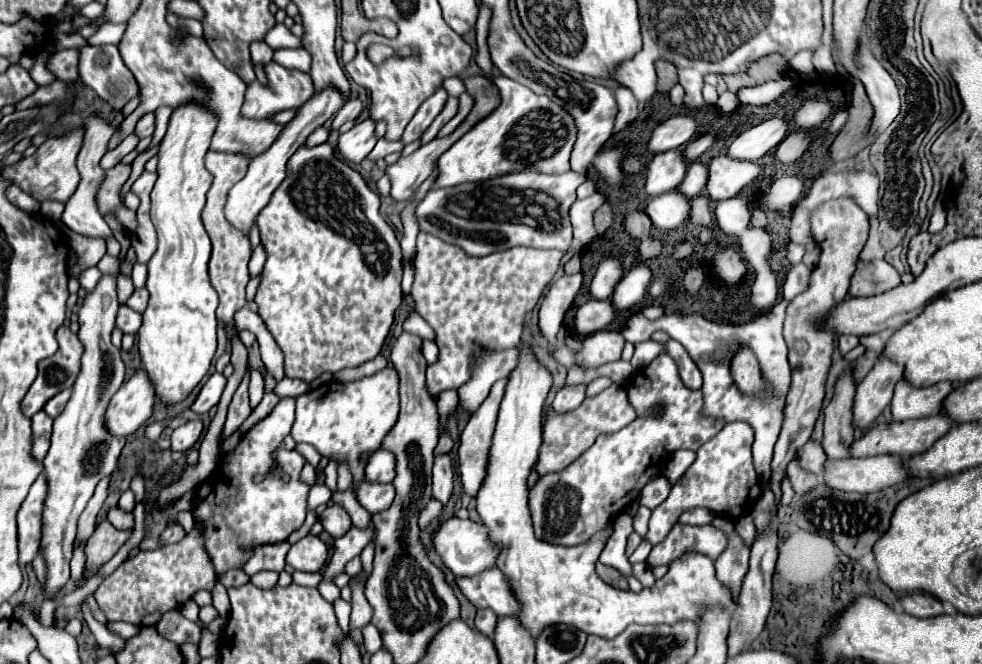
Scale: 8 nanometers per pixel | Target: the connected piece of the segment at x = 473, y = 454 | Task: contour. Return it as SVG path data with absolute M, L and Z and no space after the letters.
M501 379L491 387L489 397L483 401L483 405L475 411L475 415L469 419L469 423L465 425L463 433L461 433L461 443L459 443L459 473L461 473L461 481L463 481L463 489L467 495L475 497L483 477L485 477L485 467L487 467L487 455L489 455L489 445L491 445L491 437L495 431L495 419L497 419L497 411L499 411L499 403L503 399L503 391L505 391L507 381Z

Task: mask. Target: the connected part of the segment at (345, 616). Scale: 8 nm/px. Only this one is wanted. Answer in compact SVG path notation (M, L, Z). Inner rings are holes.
M337 599L335 603L335 613L337 613L337 619L339 619L339 627L349 633L349 615L351 615L351 605L343 599Z

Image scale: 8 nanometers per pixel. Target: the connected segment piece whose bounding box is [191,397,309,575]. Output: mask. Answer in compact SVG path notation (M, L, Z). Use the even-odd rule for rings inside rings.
M287 397L265 419L243 433L233 451L221 453L219 465L201 483L203 491L201 485L195 491L195 507L191 509L191 515L201 523L205 549L217 575L229 569L241 569L261 545L287 541L287 537L305 521L309 485L299 477L305 459L297 451L287 451L281 447L293 421L295 399ZM277 469L289 475L289 479L283 481L277 477L273 473ZM219 479L223 479L223 489L219 489Z

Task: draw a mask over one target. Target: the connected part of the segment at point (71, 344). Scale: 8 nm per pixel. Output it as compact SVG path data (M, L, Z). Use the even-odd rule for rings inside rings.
M59 327L57 331L59 351L53 357L39 361L39 375L21 401L21 409L25 417L33 417L43 409L47 399L55 397L63 389L71 389L81 367L83 345L69 327Z

